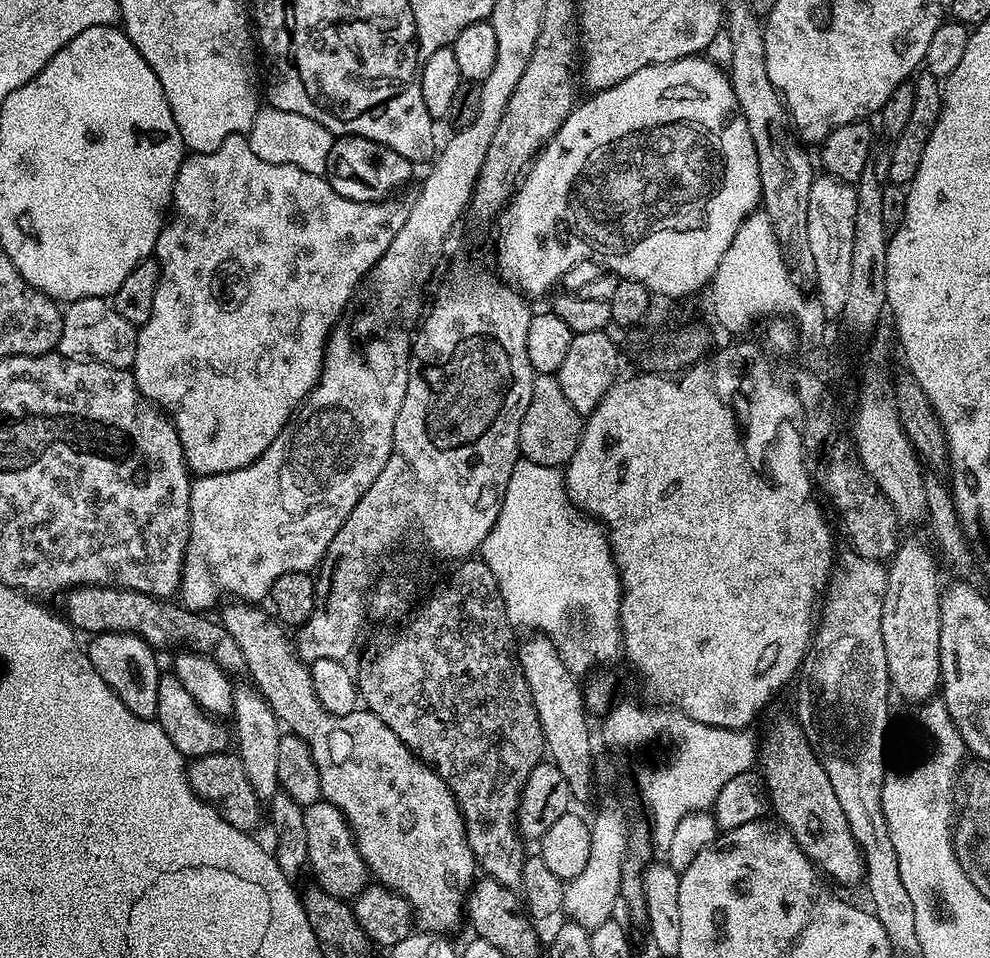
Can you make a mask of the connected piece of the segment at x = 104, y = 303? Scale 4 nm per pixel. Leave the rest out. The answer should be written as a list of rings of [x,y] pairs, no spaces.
[[[107,299],[73,300],[62,312],[62,334],[60,335],[58,351],[61,356],[71,356],[82,360],[97,360],[99,364],[106,366],[131,369],[136,353],[137,331],[137,325],[126,322],[126,318],[122,318],[122,314],[118,314],[118,310],[114,310]]]

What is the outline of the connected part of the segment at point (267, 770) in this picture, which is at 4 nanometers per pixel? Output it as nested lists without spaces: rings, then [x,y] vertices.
[[[233,687],[234,702],[232,703],[231,723],[234,725],[234,751],[239,756],[243,768],[246,770],[246,778],[250,778],[250,786],[254,786],[254,794],[262,802],[271,801],[273,794],[278,791],[278,742],[282,735],[282,725],[277,720],[274,710],[264,697],[256,691],[255,687]]]

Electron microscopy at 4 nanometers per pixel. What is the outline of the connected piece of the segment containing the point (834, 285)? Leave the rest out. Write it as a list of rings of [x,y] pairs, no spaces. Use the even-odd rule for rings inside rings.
[[[827,174],[817,175],[810,186],[810,211],[806,226],[810,233],[810,251],[814,253],[815,299],[825,317],[843,317],[850,287],[850,262],[854,251],[854,210],[856,189],[851,184],[835,180]]]

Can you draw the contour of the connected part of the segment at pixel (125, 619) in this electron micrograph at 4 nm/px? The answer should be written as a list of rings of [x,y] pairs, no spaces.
[[[82,584],[79,588],[71,589],[63,600],[63,615],[68,623],[81,633],[129,632],[157,650],[183,646],[185,649],[199,652],[201,656],[208,656],[223,672],[235,674],[245,671],[242,650],[238,650],[238,642],[230,638],[223,624],[215,619],[207,620],[207,615],[194,612],[171,599],[142,594],[129,588]]]

